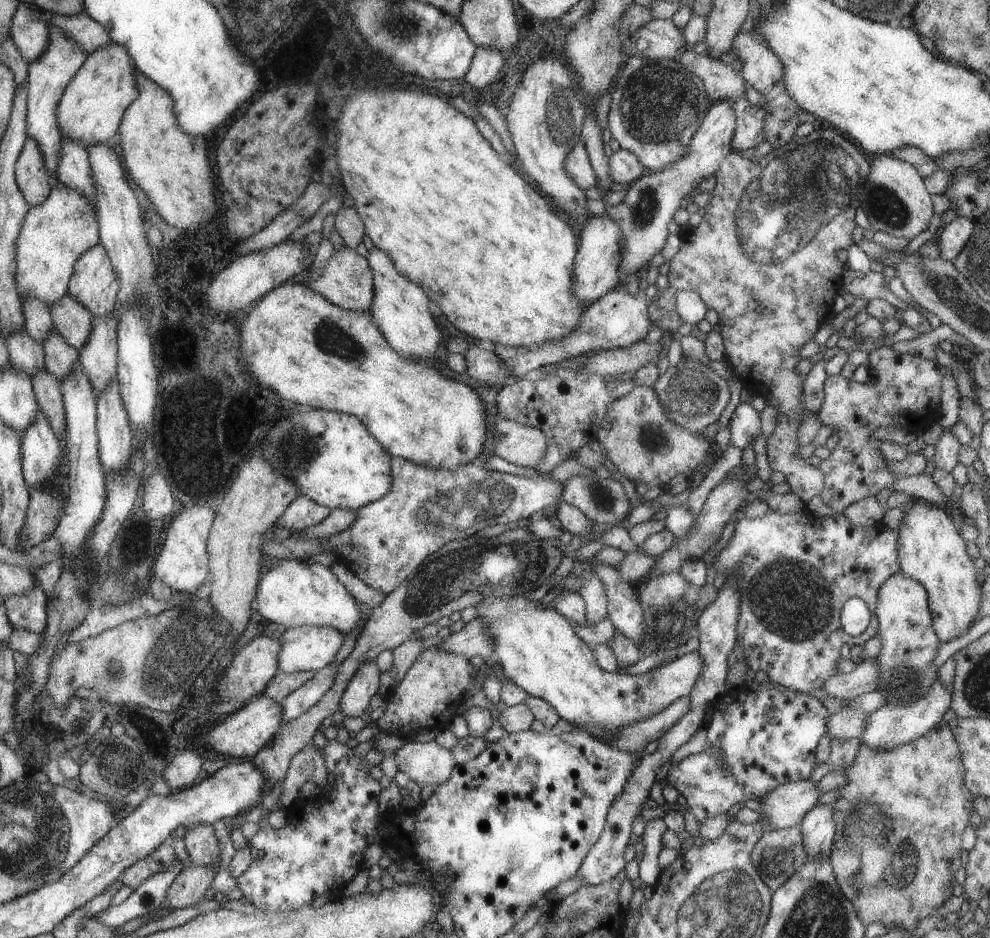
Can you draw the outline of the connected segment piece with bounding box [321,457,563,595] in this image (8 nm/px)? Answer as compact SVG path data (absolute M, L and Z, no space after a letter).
M390 458L391 487L386 496L359 508L357 522L351 528L343 530L333 536L322 537L321 546L324 551L332 552L338 561L343 562L346 568L367 586L387 595L394 590L405 578L421 564L423 558L438 550L443 544L453 540L465 539L480 531L486 526L497 524L506 525L517 520L530 520L541 510L548 510L556 506L563 494L563 482L552 476L543 478L521 478L501 472L491 472L467 462L455 470L447 468L425 468L413 464L411 460Z

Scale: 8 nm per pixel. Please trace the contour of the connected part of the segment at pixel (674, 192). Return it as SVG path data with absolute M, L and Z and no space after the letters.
M723 99L713 101L710 111L703 116L703 125L691 136L689 148L679 160L659 172L646 172L625 187L625 197L619 204L605 205L606 216L619 225L622 233L622 263L618 267L618 285L627 274L639 277L644 272L639 266L645 266L645 262L652 258L655 252L662 250L667 238L665 226L671 220L675 208L679 206L681 196L696 193L697 184L707 176L714 175L719 164L732 151L730 143L735 131L732 102Z

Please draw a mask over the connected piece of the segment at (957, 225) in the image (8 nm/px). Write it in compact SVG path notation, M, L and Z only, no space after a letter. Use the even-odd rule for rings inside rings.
M957 217L949 222L939 234L938 257L954 261L972 232L973 221L968 220L966 217Z

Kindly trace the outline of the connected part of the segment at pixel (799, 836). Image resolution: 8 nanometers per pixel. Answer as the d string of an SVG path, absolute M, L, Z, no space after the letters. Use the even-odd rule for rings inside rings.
M797 825L762 834L751 850L751 861L762 882L775 891L807 862L803 834Z

